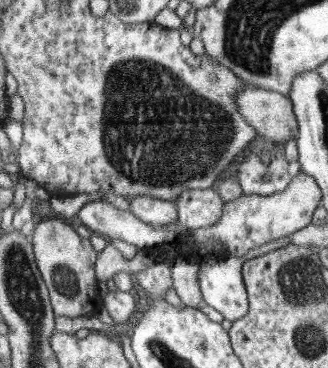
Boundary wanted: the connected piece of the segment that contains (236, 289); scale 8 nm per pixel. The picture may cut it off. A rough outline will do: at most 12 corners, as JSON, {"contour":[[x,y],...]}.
{"contour":[[288,237],[201,263],[203,302],[231,323],[245,317],[241,266],[289,245]]}

